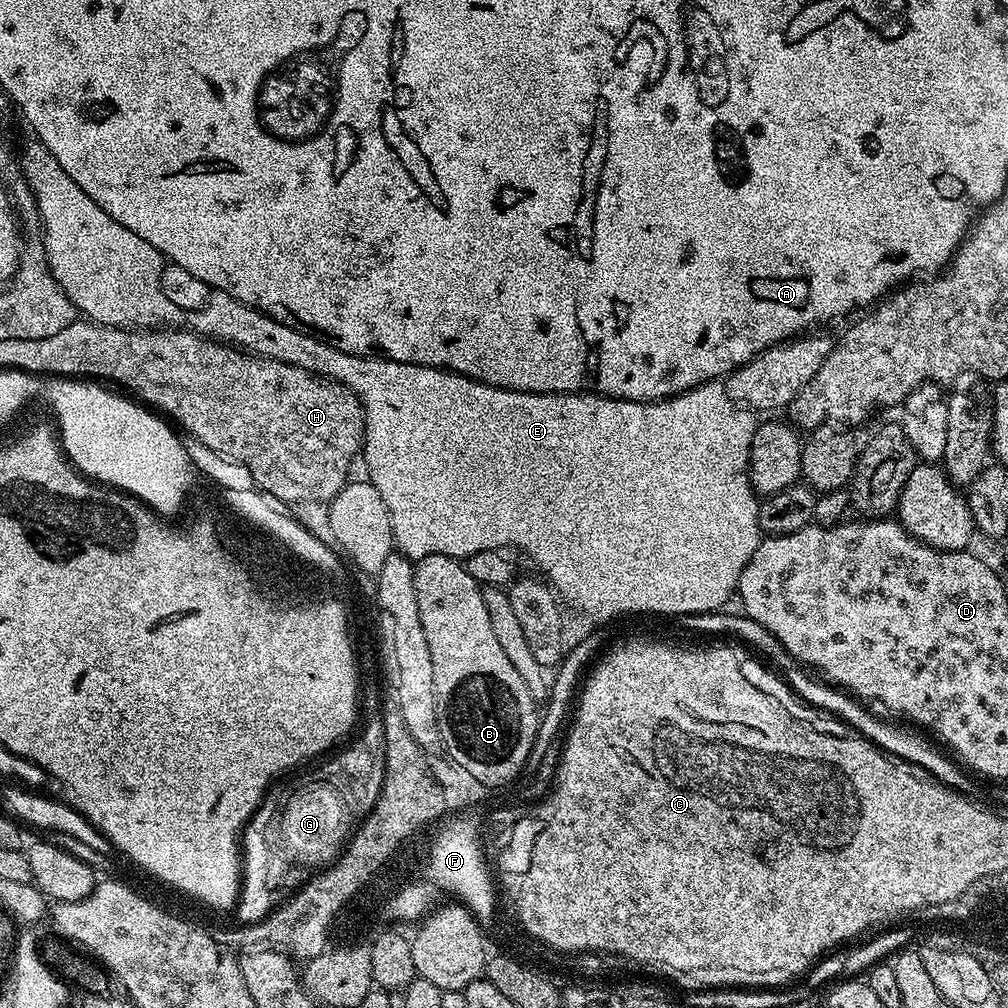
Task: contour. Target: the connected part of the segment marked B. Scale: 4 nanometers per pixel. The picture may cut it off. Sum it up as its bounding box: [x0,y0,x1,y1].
[414,554,541,784]

